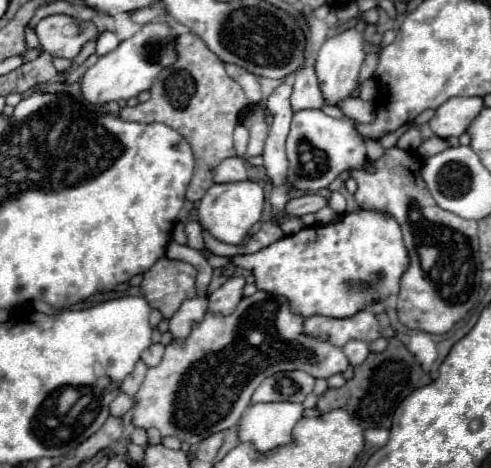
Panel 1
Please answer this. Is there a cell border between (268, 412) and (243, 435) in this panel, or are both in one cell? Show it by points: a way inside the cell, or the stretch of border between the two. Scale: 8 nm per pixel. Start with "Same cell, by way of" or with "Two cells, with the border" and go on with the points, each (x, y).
Same cell, by way of (258, 426)

